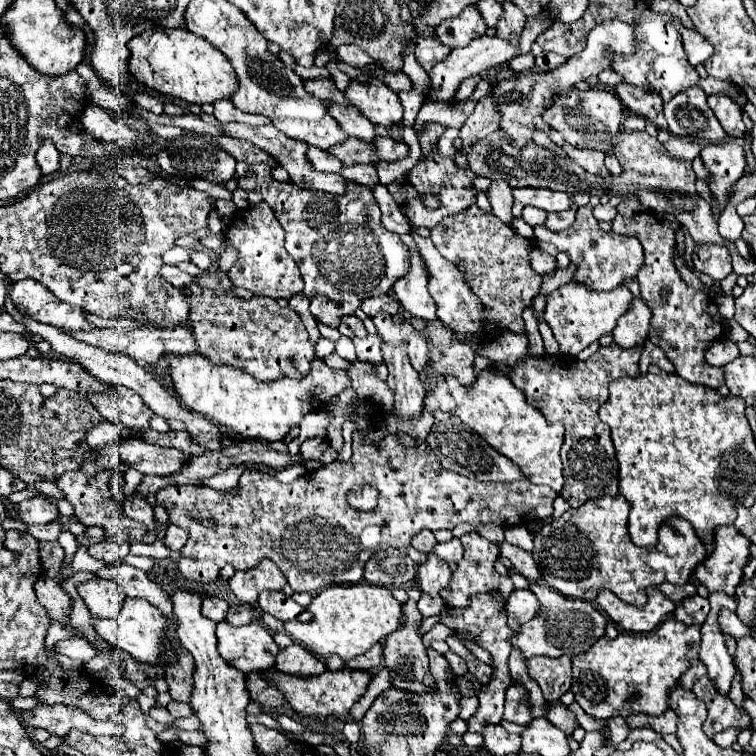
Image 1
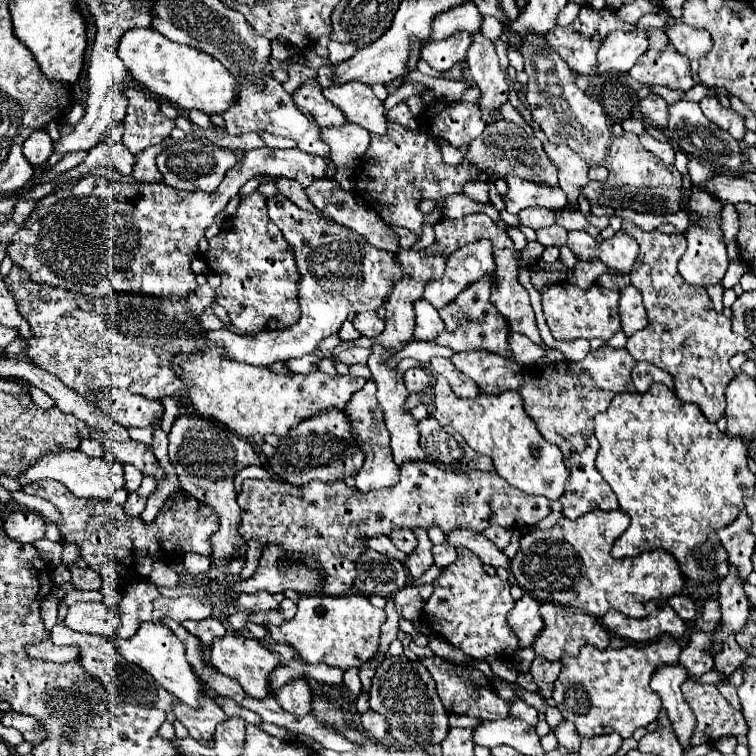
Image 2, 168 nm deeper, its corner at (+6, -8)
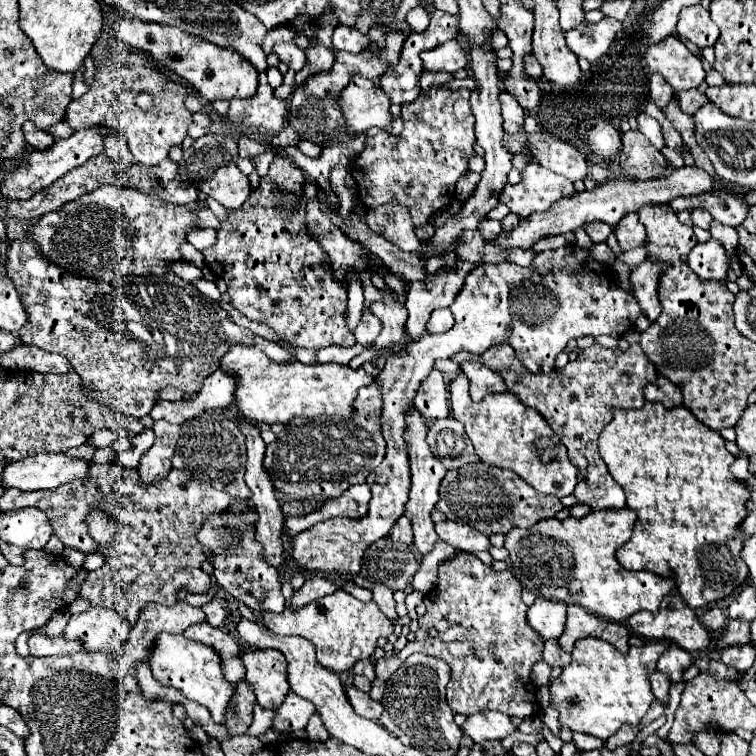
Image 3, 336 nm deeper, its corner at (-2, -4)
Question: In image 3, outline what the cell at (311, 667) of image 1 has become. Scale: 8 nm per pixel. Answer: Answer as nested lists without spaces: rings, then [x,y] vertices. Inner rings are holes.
[[[289,691],[285,695],[283,705],[277,709],[277,715],[273,719],[273,727],[275,731],[283,733],[283,731],[297,731],[297,729],[305,729],[309,717],[315,713],[315,705],[311,705],[311,701],[295,695],[293,691]]]

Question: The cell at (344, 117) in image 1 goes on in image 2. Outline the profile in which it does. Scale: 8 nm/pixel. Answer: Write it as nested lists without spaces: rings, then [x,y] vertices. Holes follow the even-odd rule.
[[[317,79],[299,87],[291,97],[293,97],[295,105],[299,105],[299,109],[311,113],[311,117],[315,117],[315,121],[319,121],[321,127],[335,127],[335,125],[345,123],[341,109],[335,109],[335,105],[331,105],[331,101],[327,101],[323,97],[323,89]]]

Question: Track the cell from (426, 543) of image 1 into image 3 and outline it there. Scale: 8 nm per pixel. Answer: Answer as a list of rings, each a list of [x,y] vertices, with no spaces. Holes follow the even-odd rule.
[[[405,515],[391,527],[389,535],[391,535],[395,541],[401,541],[401,543],[411,545],[411,541],[413,541],[413,533],[411,533],[411,523],[407,521]]]

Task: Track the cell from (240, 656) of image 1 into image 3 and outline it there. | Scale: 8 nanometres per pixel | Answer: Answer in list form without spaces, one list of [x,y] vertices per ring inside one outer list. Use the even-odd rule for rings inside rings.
[[[251,649],[239,655],[247,673],[245,681],[251,685],[257,703],[265,709],[277,709],[289,691],[287,661],[283,653],[273,649]]]

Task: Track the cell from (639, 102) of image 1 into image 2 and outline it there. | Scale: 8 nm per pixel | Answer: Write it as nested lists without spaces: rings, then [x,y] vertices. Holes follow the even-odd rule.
[[[649,95],[647,99],[643,99],[639,103],[639,111],[647,119],[655,121],[655,125],[659,125],[663,129],[667,127],[667,111],[669,111],[669,105],[667,105],[667,101],[661,95]]]

